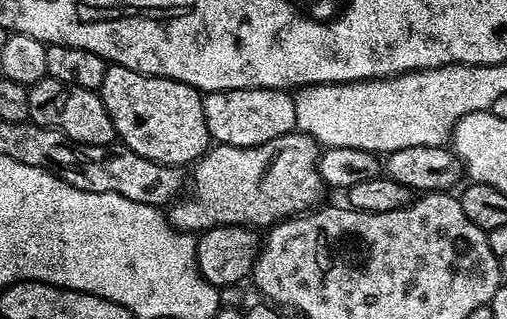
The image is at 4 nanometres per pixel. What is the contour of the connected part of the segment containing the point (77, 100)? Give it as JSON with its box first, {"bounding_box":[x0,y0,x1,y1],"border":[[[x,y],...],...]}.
{"bounding_box":[29,78,117,146],"border":[[[46,78],[29,88],[29,120],[44,128],[58,128],[80,144],[103,146],[117,140],[117,131],[100,95],[94,89],[67,86],[58,80]]]}

